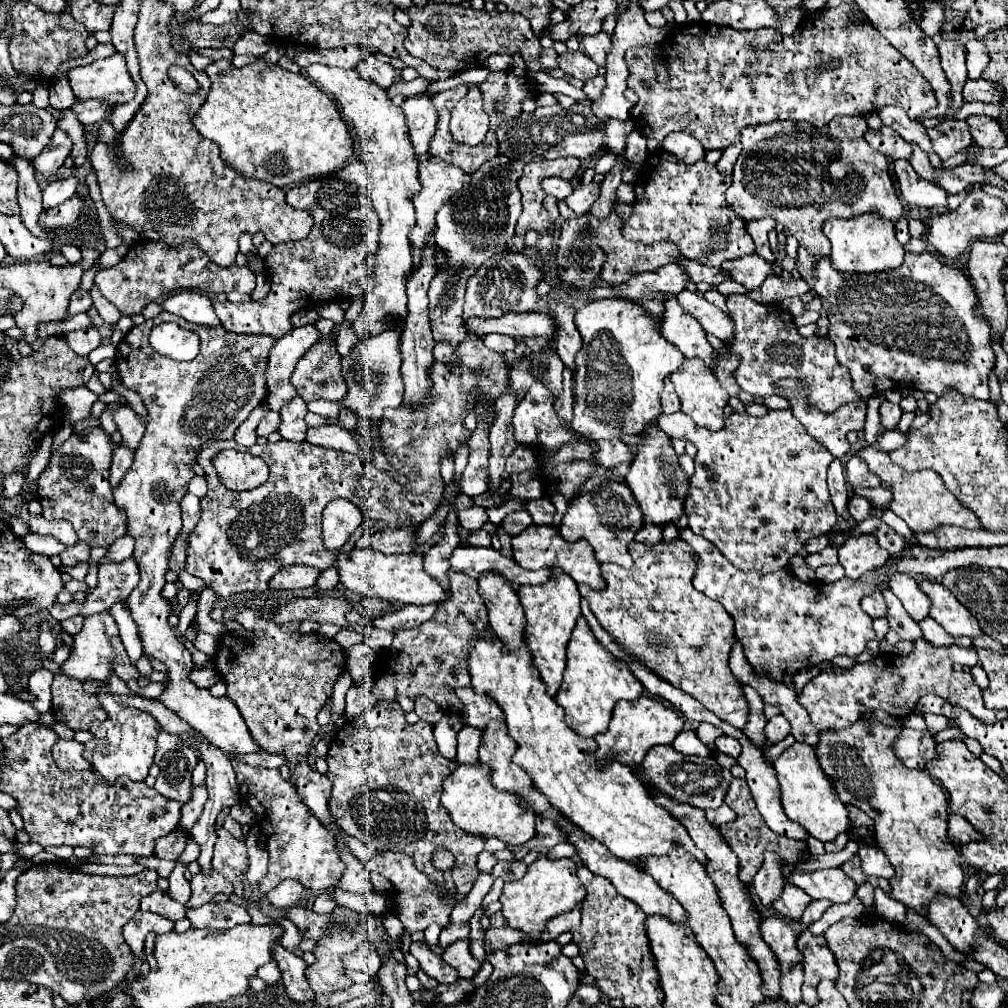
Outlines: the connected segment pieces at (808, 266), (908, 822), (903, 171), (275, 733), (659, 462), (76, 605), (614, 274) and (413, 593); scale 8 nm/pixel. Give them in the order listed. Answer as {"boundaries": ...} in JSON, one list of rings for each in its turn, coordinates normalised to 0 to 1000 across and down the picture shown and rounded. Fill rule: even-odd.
{"boundaries":[[[[793,246],[793,252],[791,252],[791,268],[795,270],[797,278],[813,292],[816,294],[822,302],[824,302],[824,312],[822,312],[822,331],[820,335],[828,341],[830,345],[830,355],[832,355],[832,361],[840,363],[844,367],[844,373],[846,373],[846,381],[848,381],[848,387],[854,391],[854,399],[848,399],[848,401],[840,401],[836,405],[832,405],[832,409],[824,409],[824,411],[818,411],[818,409],[809,409],[809,405],[805,405],[803,401],[799,401],[797,397],[797,389],[795,389],[795,381],[789,381],[787,377],[777,377],[777,381],[773,381],[773,387],[775,387],[775,393],[781,395],[785,399],[785,409],[789,411],[789,415],[801,425],[803,433],[809,435],[813,440],[816,440],[828,454],[836,454],[840,448],[842,448],[842,438],[838,437],[838,431],[842,427],[854,427],[856,421],[858,421],[858,405],[860,405],[860,397],[872,389],[878,389],[878,387],[914,387],[914,389],[926,389],[930,393],[934,393],[936,389],[939,389],[939,385],[947,385],[949,389],[955,389],[957,393],[965,393],[965,395],[973,395],[973,397],[981,397],[981,383],[979,383],[979,375],[981,371],[987,367],[987,351],[983,347],[983,337],[981,337],[981,321],[975,313],[971,313],[971,298],[967,296],[967,288],[963,286],[963,280],[959,278],[959,274],[943,264],[943,262],[938,262],[938,260],[932,260],[930,254],[926,254],[924,250],[914,250],[914,252],[906,252],[906,250],[898,250],[898,260],[894,266],[890,268],[884,268],[884,270],[874,270],[874,272],[860,272],[860,274],[836,274],[832,270],[828,270],[828,266],[824,264],[824,258],[822,256],[813,256],[809,258],[809,254],[803,254],[799,246]]],[[[866,704],[852,708],[852,714],[836,724],[818,724],[813,728],[811,752],[816,766],[824,772],[832,794],[854,802],[868,815],[868,831],[872,841],[882,851],[888,869],[882,873],[886,891],[896,895],[900,901],[910,903],[914,909],[920,907],[920,897],[928,887],[939,887],[951,891],[955,887],[955,861],[949,841],[939,833],[939,790],[936,782],[916,764],[902,764],[890,754],[886,736],[892,730],[894,720],[880,720],[870,714]]],[[[888,159],[888,175],[892,179],[896,200],[922,208],[939,204],[939,190],[928,181],[914,177],[900,159]]],[[[235,599],[233,605],[233,617],[237,617],[253,633],[245,635],[241,631],[235,631],[233,627],[223,627],[217,633],[217,643],[211,651],[211,661],[225,679],[225,692],[229,692],[231,698],[237,702],[255,740],[263,746],[281,748],[285,752],[285,760],[289,764],[289,778],[293,778],[305,802],[320,817],[328,817],[332,821],[332,825],[328,823],[328,827],[332,827],[332,831],[336,833],[336,841],[340,841],[340,855],[344,857],[336,881],[354,887],[364,887],[370,883],[366,865],[362,857],[346,845],[342,833],[338,831],[340,823],[332,819],[324,802],[328,776],[322,768],[309,764],[305,756],[305,746],[313,728],[316,726],[314,708],[320,702],[322,694],[328,690],[332,677],[342,667],[342,645],[332,635],[322,633],[318,629],[295,627],[297,617],[275,619],[271,613],[265,613],[259,605],[245,603],[241,599]]],[[[646,419],[640,427],[638,427],[638,437],[632,440],[632,450],[626,458],[624,468],[620,470],[620,480],[626,484],[640,518],[648,518],[648,520],[662,520],[662,518],[672,518],[674,512],[678,510],[678,498],[682,492],[682,476],[674,464],[674,456],[670,452],[670,446],[666,442],[666,437],[662,437],[662,433],[658,433],[658,429],[654,427],[654,423],[650,419]]],[[[128,554],[120,559],[100,558],[98,560],[98,579],[92,587],[84,591],[82,597],[70,595],[66,599],[55,597],[49,603],[49,611],[57,617],[63,617],[64,613],[70,613],[74,609],[88,611],[94,607],[108,605],[114,597],[122,595],[128,585],[132,585],[138,577],[138,565],[134,563],[134,558]]],[[[610,196],[610,202],[608,202],[608,208],[602,216],[596,216],[592,220],[586,220],[592,234],[594,234],[594,242],[598,242],[598,248],[602,250],[602,258],[598,262],[598,270],[596,270],[596,278],[600,278],[602,282],[606,284],[612,284],[612,282],[620,282],[624,276],[628,274],[634,274],[638,270],[650,270],[652,266],[660,264],[660,262],[666,262],[668,258],[672,258],[676,254],[674,246],[670,246],[670,242],[666,242],[664,238],[656,238],[648,244],[640,244],[636,240],[626,240],[626,238],[620,238],[618,232],[616,232],[616,226],[618,226],[618,220],[612,216],[612,210],[610,210],[610,204],[612,204],[612,196]]],[[[350,544],[348,548],[340,550],[336,548],[332,554],[336,577],[342,585],[348,585],[354,591],[372,591],[386,599],[428,599],[428,597],[439,597],[443,589],[439,583],[420,565],[420,552],[418,550],[380,550],[370,544],[358,546]]]]}

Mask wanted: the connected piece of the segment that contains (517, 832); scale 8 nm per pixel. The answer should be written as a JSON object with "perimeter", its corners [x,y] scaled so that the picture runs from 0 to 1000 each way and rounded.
{"perimeter":[[[477,758],[473,760],[453,760],[441,774],[439,774],[439,788],[438,796],[443,802],[449,817],[461,823],[467,829],[477,829],[479,833],[495,831],[509,837],[521,837],[531,829],[531,806],[525,798],[513,794],[505,786],[495,786],[487,780],[483,762]]]}

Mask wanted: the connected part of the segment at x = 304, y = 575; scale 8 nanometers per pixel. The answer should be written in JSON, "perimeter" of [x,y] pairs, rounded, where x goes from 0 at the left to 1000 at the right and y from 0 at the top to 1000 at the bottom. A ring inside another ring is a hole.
{"perimeter":[[[283,562],[267,577],[269,585],[301,585],[309,583],[316,571],[314,563],[307,562]]]}

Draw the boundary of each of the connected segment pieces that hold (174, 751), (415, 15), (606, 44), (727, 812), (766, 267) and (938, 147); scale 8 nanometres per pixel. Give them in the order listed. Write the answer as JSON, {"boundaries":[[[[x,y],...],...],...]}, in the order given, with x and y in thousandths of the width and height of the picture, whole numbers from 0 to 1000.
{"boundaries":[[[[184,736],[180,740],[170,742],[164,746],[160,760],[160,768],[156,770],[154,782],[158,788],[186,796],[189,792],[189,764],[197,756],[195,744],[188,742]]],[[[426,2],[422,8],[401,9],[408,16],[406,34],[402,38],[402,50],[434,69],[441,69],[447,73],[481,65],[483,56],[487,54],[509,54],[517,50],[521,62],[531,60],[537,50],[535,38],[529,36],[523,20],[511,12],[483,12],[461,8],[455,4],[432,4]]],[[[594,32],[590,36],[578,36],[578,48],[586,60],[590,60],[594,65],[600,65],[602,50],[606,48],[606,38],[600,32]]],[[[717,798],[717,800],[713,800],[709,806],[701,806],[701,808],[703,808],[703,815],[709,817],[709,819],[727,815],[727,813],[731,812],[731,808],[725,806],[725,802],[721,802],[721,798]]],[[[745,252],[745,254],[737,254],[733,258],[723,258],[721,262],[715,262],[719,264],[725,272],[727,272],[727,278],[737,282],[739,286],[743,288],[749,288],[753,286],[761,274],[767,274],[769,268],[765,264],[765,260],[757,258],[755,254],[751,252]]],[[[938,119],[930,127],[920,129],[926,151],[938,161],[941,155],[951,151],[953,147],[959,147],[965,143],[965,135],[961,131],[961,123],[957,119]]]]}

